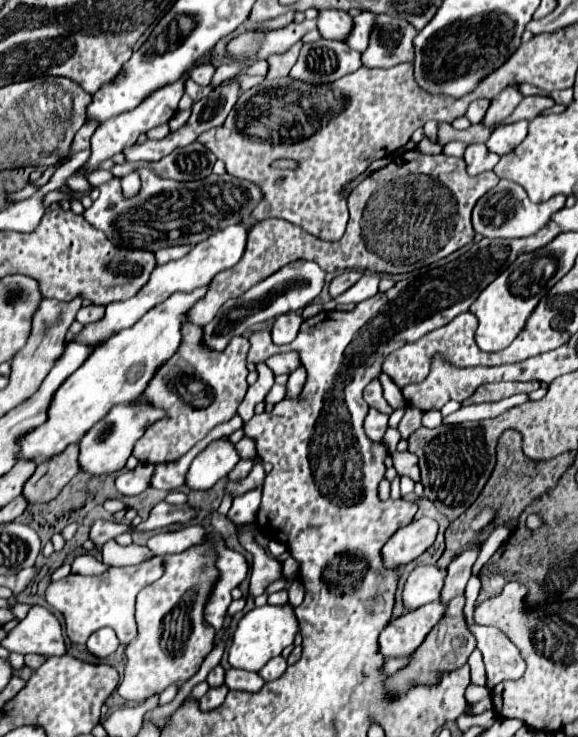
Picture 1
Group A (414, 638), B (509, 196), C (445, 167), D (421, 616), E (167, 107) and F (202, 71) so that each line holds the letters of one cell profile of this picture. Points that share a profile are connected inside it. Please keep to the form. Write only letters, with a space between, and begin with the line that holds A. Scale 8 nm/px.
A D
B
C
E
F

